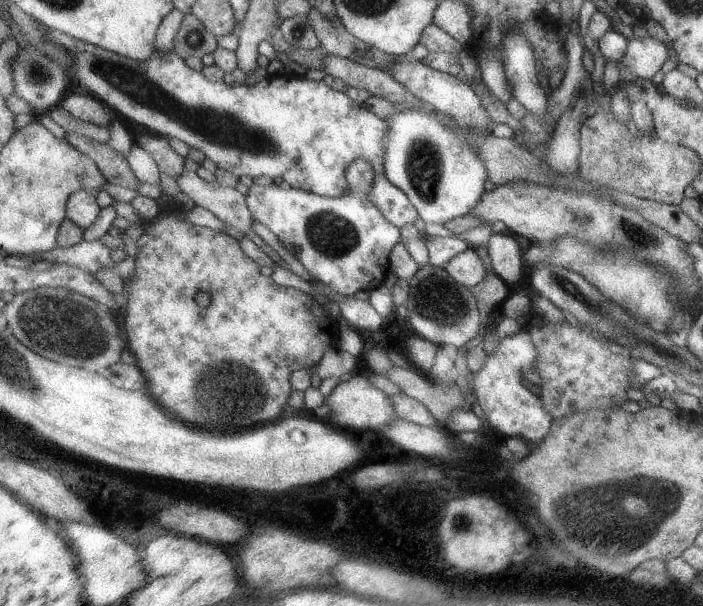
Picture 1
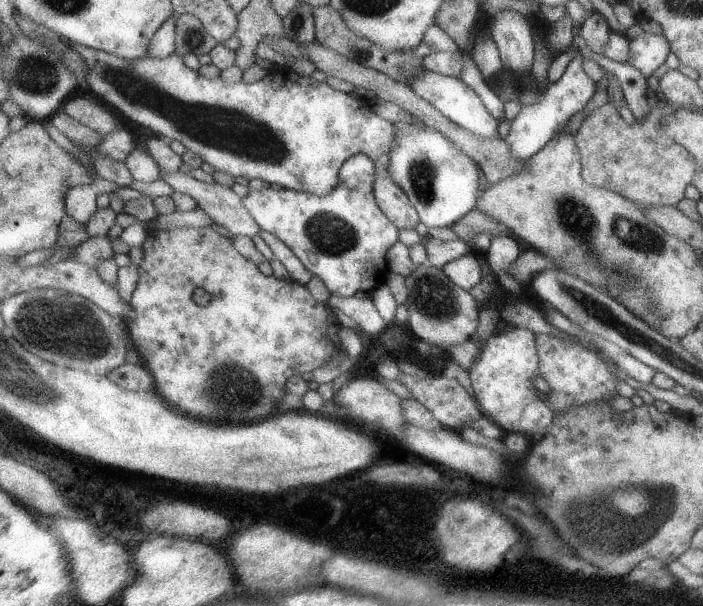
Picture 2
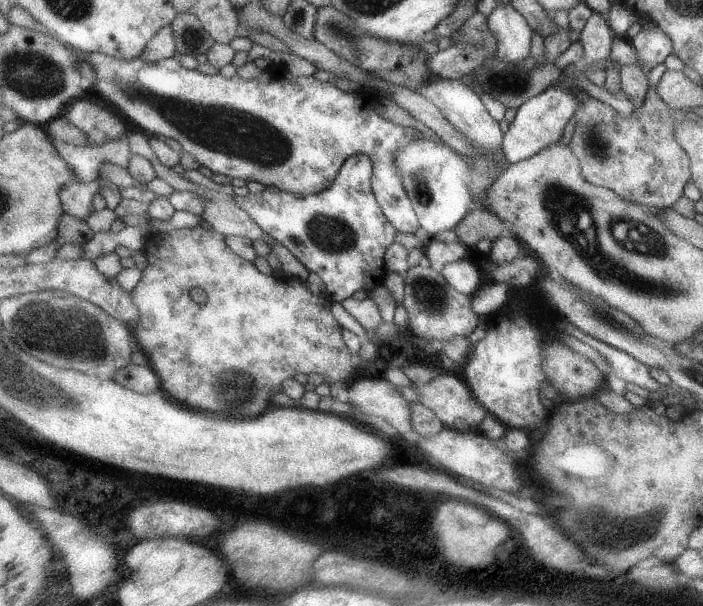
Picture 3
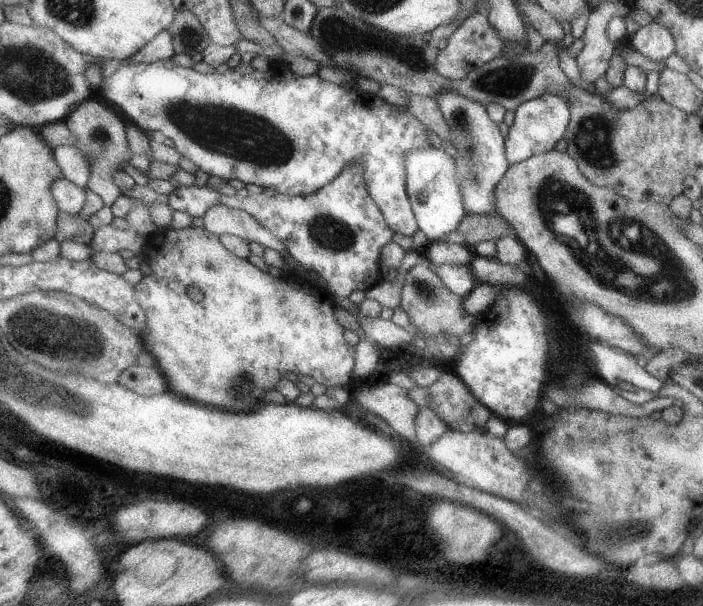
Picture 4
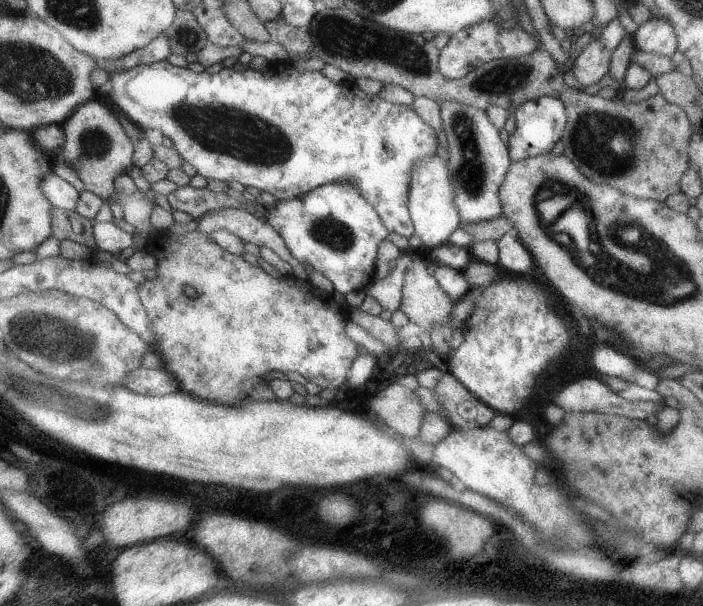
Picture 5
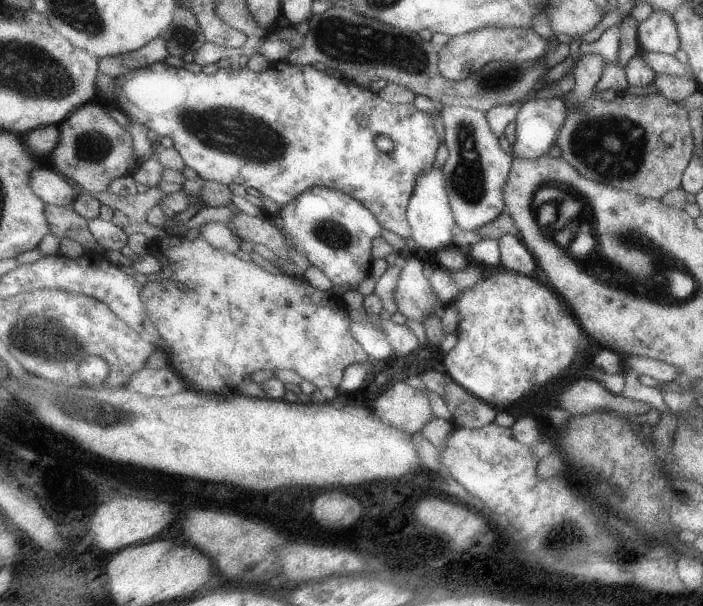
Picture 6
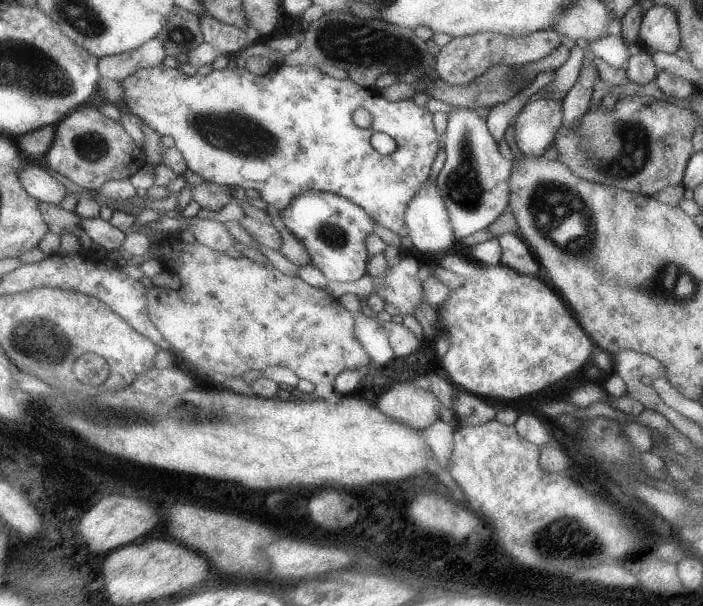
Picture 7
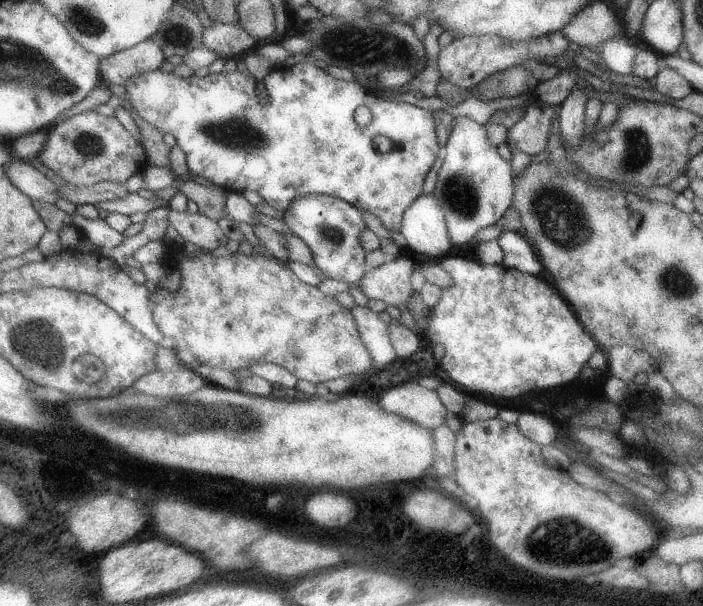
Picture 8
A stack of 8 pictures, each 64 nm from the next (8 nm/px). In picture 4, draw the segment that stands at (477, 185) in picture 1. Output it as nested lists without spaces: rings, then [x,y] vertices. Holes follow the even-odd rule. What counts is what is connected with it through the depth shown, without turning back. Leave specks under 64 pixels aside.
[[[431,145],[422,150],[408,152],[406,167],[407,193],[418,228],[426,235],[428,244],[442,241],[444,236],[456,231],[466,216],[464,198],[457,178],[456,158],[450,156],[442,146],[437,148]]]

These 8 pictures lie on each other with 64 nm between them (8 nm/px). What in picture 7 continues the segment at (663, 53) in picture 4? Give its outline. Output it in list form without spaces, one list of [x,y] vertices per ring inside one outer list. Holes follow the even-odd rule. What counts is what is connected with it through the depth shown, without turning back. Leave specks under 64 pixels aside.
[[[653,5],[645,13],[639,35],[648,49],[665,53],[675,53],[682,42],[676,12],[662,5]]]

